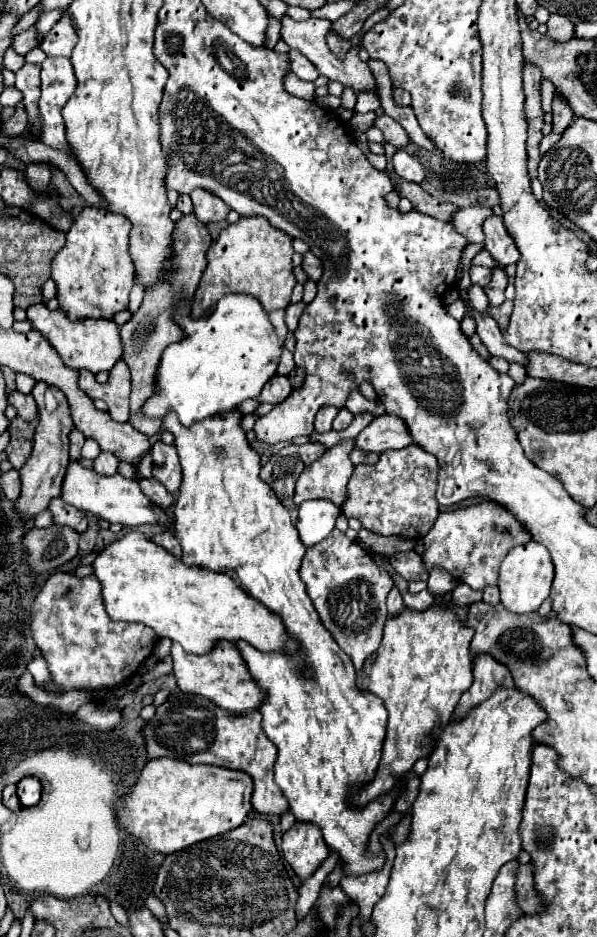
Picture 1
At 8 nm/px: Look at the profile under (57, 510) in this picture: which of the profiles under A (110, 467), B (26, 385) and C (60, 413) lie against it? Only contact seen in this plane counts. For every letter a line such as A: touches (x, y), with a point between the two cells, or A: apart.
A: apart
B: apart
C: touches (50, 500)

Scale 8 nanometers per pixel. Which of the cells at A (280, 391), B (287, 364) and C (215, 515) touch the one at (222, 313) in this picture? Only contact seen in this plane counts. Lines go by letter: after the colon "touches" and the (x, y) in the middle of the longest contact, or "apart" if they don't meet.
A: touches (265, 385)
B: touches (278, 360)
C: touches (198, 420)

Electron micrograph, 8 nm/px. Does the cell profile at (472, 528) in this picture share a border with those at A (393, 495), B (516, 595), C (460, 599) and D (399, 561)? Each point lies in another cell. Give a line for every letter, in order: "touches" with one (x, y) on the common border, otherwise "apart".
A: touches (433, 524)
B: touches (505, 556)
C: touches (469, 586)
D: touches (422, 562)

